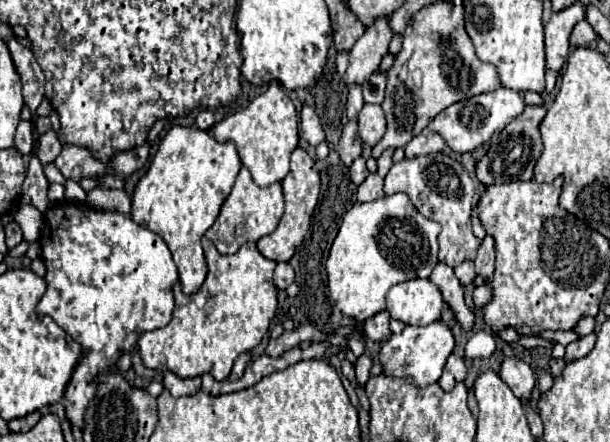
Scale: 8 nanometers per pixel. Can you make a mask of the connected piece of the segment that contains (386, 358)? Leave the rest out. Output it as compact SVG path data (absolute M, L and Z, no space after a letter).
M436 320L428 326L406 326L400 334L392 334L380 352L380 364L384 368L384 374L410 376L420 388L426 388L428 384L440 380L446 358L452 354L452 350L454 336L450 328L442 320Z

